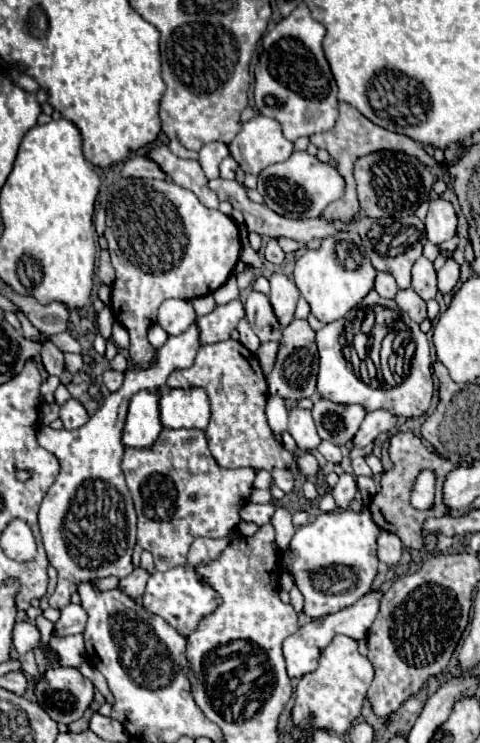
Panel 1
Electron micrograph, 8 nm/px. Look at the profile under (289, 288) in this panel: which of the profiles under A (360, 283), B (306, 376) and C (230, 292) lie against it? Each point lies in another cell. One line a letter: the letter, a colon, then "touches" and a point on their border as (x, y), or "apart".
A: touches (296, 285)
B: touches (288, 323)
C: apart

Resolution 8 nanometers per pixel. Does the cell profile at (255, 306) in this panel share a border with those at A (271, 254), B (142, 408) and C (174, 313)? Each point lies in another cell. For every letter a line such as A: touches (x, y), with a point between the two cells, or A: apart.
A: apart
B: apart
C: apart

